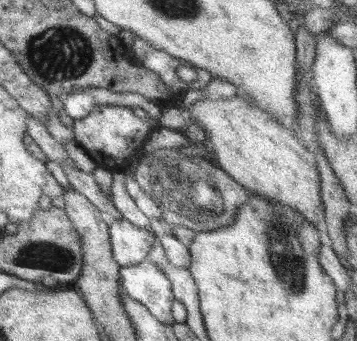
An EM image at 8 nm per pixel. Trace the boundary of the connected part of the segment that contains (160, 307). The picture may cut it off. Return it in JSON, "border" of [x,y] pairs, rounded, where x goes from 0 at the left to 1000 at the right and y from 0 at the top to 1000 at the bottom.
{"border":[[[401,762],[367,783],[339,783],[336,842],[361,871],[398,889],[451,947],[485,953],[479,827],[437,771]]]}

